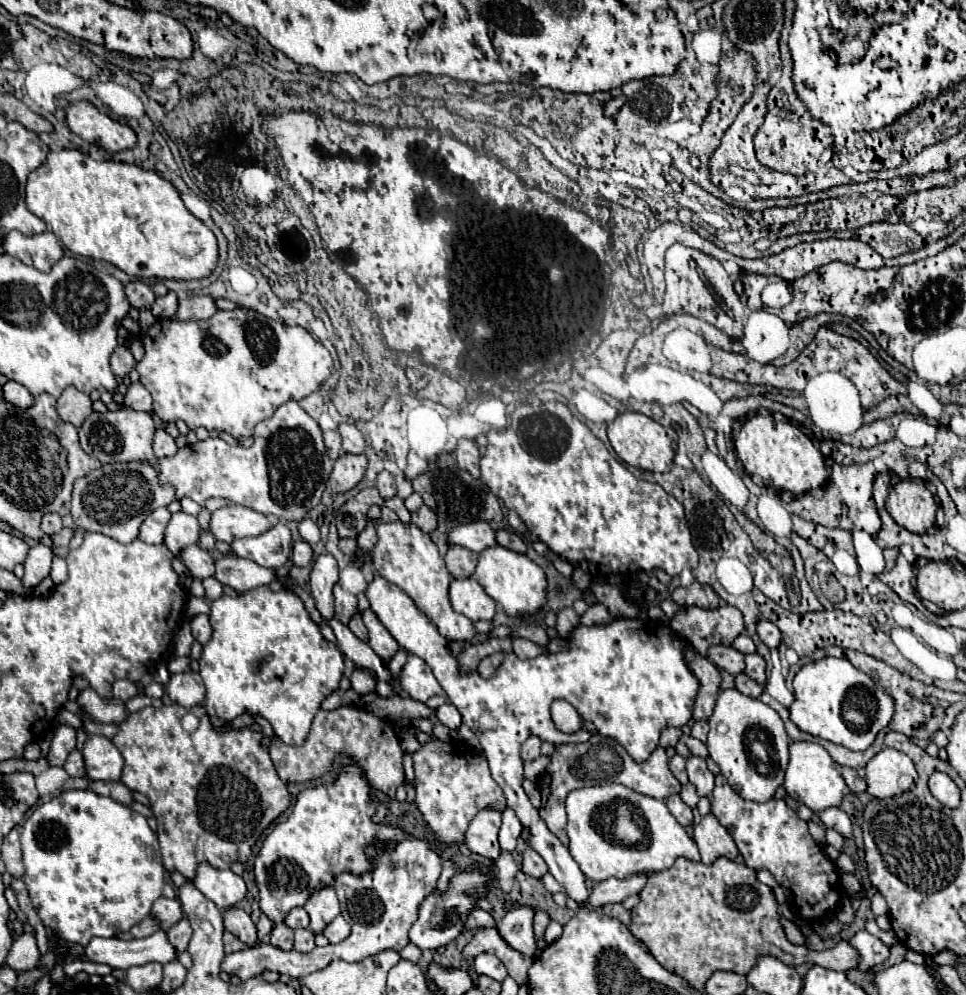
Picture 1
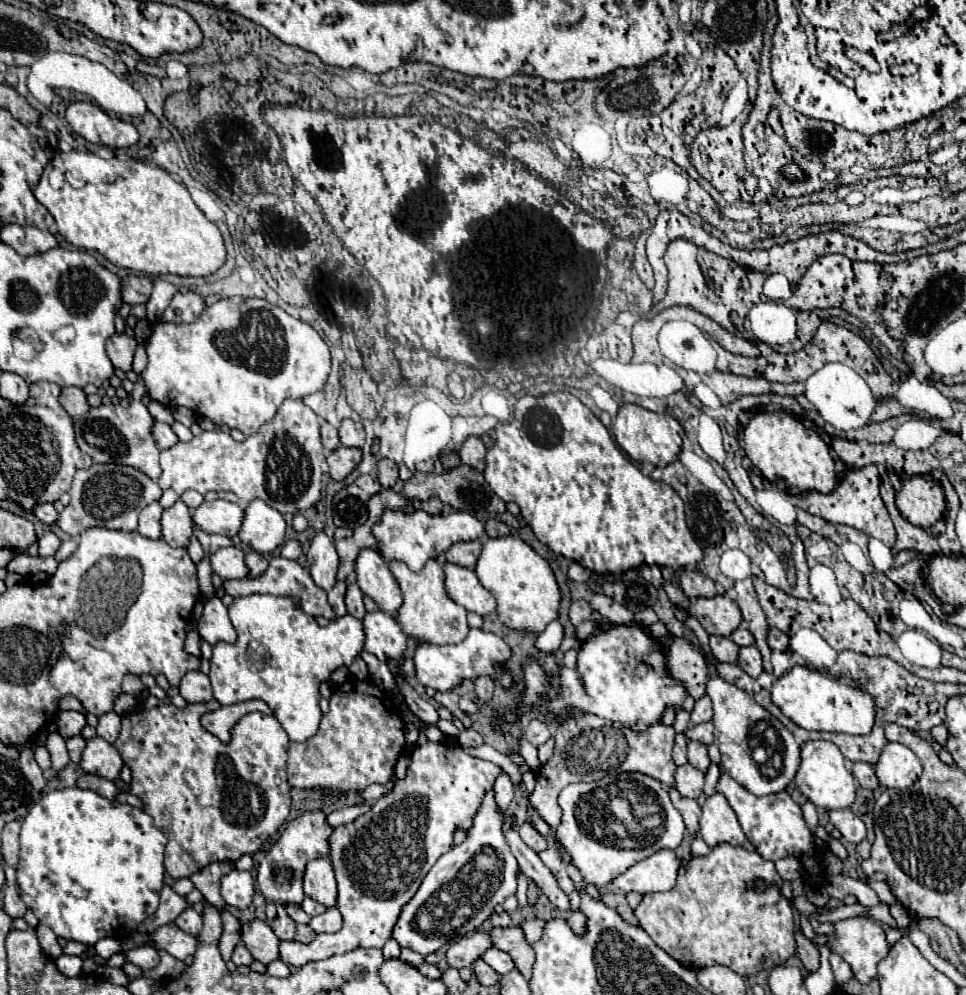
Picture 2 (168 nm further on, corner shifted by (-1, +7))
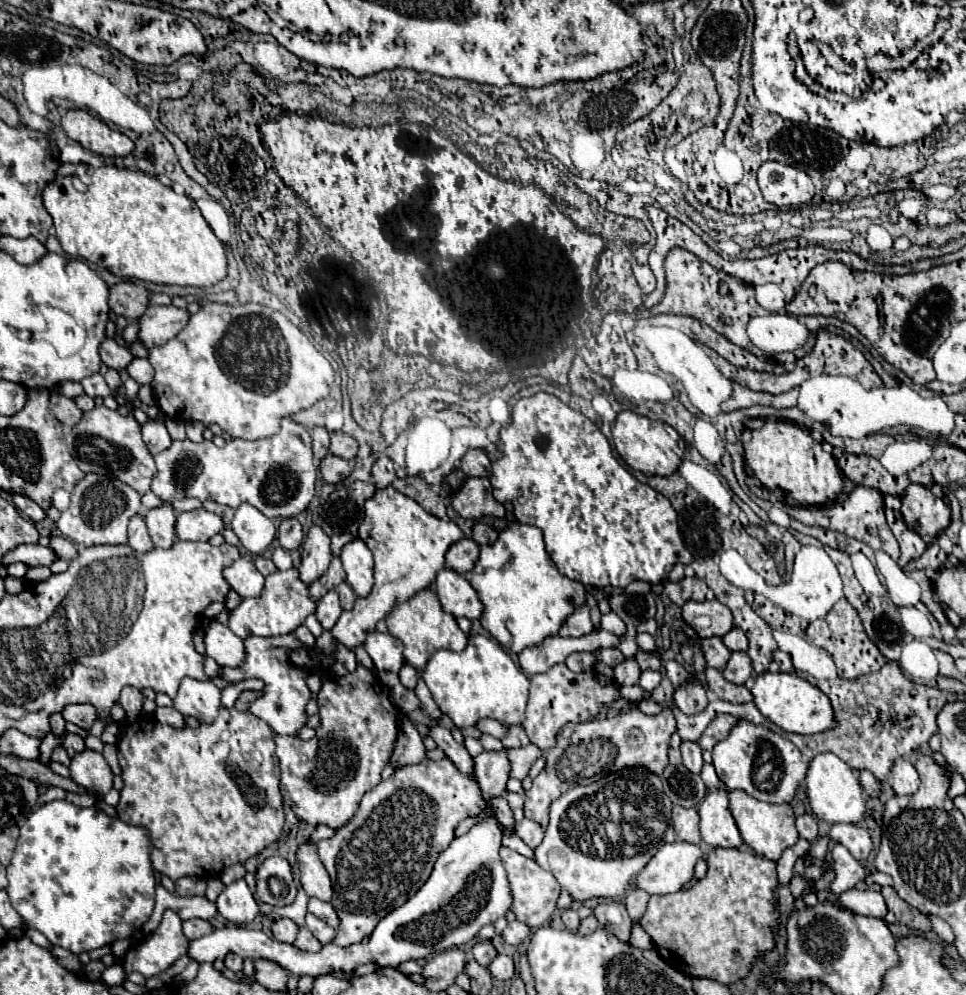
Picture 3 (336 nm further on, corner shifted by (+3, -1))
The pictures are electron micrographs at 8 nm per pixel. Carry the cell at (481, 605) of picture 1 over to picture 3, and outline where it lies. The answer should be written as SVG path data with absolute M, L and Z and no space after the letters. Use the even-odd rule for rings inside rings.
M442 569L436 577L436 593L442 603L442 609L454 617L480 619L484 613L484 605L478 599L478 593L472 585L452 569Z

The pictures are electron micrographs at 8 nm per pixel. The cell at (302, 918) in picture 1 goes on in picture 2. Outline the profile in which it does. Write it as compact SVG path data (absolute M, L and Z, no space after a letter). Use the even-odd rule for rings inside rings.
M304 897L302 909L304 909L308 915L318 915L318 913L324 913L324 911L326 911L326 905L318 903L318 901L312 899L312 897Z

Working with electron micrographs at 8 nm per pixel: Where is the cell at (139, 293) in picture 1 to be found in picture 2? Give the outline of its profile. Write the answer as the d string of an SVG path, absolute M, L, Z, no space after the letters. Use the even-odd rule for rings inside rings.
M126 275L122 279L122 301L128 305L146 303L152 293L152 281L144 275Z

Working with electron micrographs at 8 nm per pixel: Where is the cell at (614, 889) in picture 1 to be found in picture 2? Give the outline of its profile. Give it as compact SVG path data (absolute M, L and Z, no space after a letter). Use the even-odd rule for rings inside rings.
M660 849L622 873L610 883L610 887L614 891L638 891L642 895L652 891L670 891L676 885L680 861L682 859L678 857L676 849Z

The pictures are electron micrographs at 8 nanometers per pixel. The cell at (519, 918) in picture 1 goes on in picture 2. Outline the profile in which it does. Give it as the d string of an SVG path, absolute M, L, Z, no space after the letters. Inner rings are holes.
M494 927L488 931L488 935L492 939L492 945L500 951L506 951L512 957L516 969L526 979L530 979L532 965L534 965L534 951L526 943L522 929L520 927Z

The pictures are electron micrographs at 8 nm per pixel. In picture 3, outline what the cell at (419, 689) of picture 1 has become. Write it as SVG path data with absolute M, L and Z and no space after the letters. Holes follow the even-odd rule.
M472 635L464 651L436 651L422 671L438 709L448 715L456 727L470 727L480 717L492 717L504 723L522 725L528 701L528 677L516 667L510 655L492 637Z

